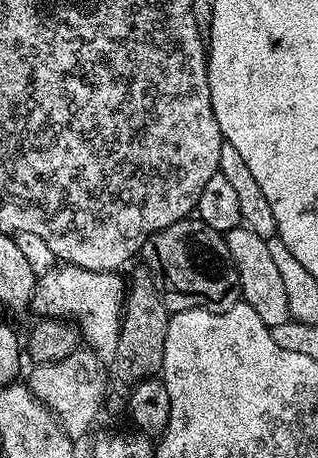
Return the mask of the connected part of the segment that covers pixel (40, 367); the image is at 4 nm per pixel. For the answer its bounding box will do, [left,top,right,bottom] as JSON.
[27,346,107,442]

